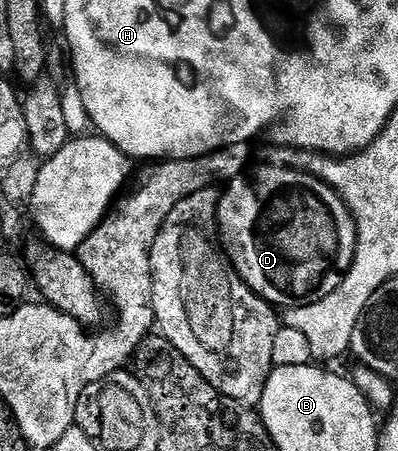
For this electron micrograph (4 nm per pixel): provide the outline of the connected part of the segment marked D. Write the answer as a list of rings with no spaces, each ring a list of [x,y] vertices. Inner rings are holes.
[[[262,166],[258,177],[250,175],[229,181],[218,204],[225,255],[228,260],[230,255],[233,271],[267,304],[301,305],[321,286],[338,259],[351,259],[358,242],[354,220],[337,192],[308,172]]]

